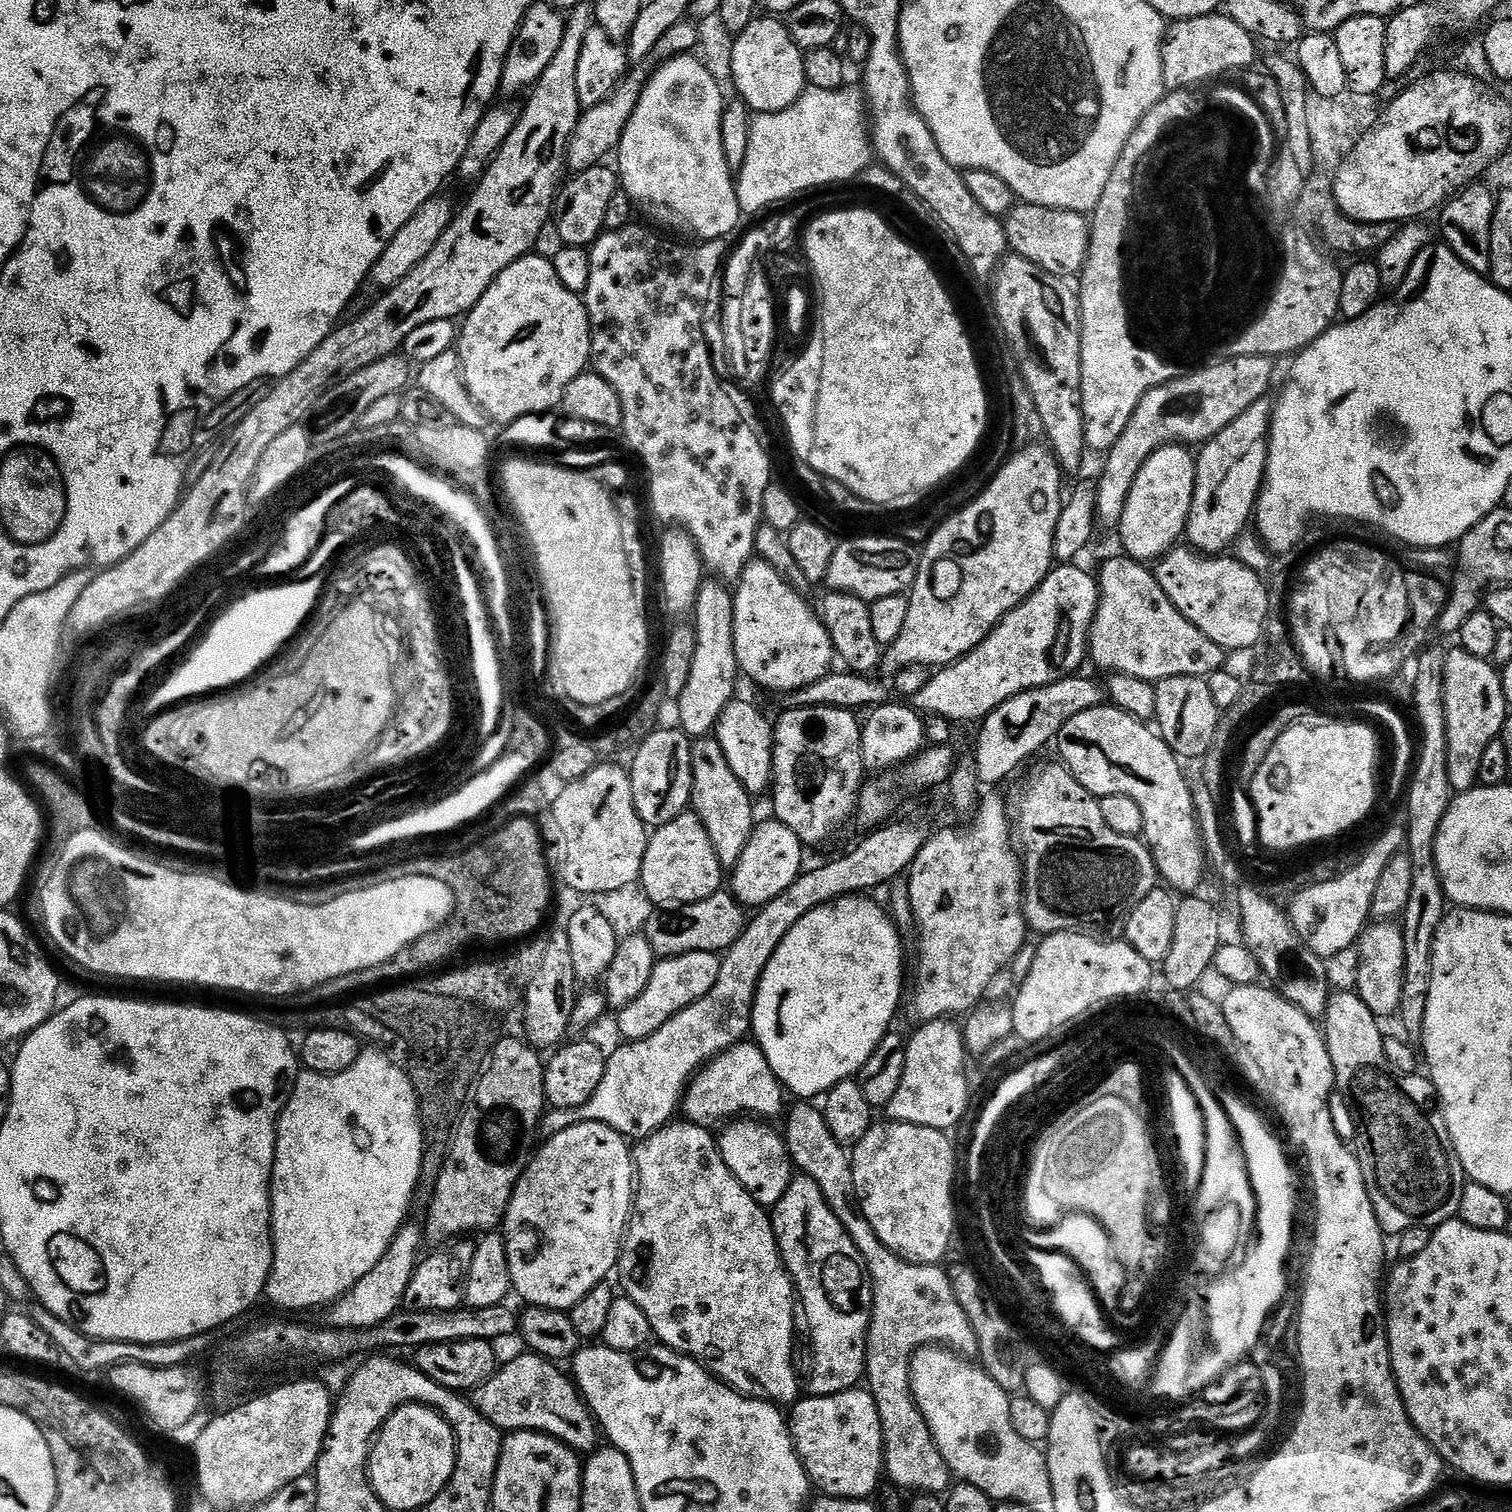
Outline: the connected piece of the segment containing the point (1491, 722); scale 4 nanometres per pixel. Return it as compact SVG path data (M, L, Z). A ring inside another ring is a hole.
M1459 646L1447 649L1444 657L1444 722L1448 726L1448 784L1453 793L1468 792L1477 787L1476 775L1480 772L1480 759L1484 756L1484 748L1497 743L1498 737L1504 731L1504 723L1509 713L1504 709L1504 685L1499 671L1496 672L1488 665L1489 661L1483 656L1470 654ZM1464 672L1472 675L1472 688L1476 697L1472 704L1456 688L1456 680L1464 676Z

